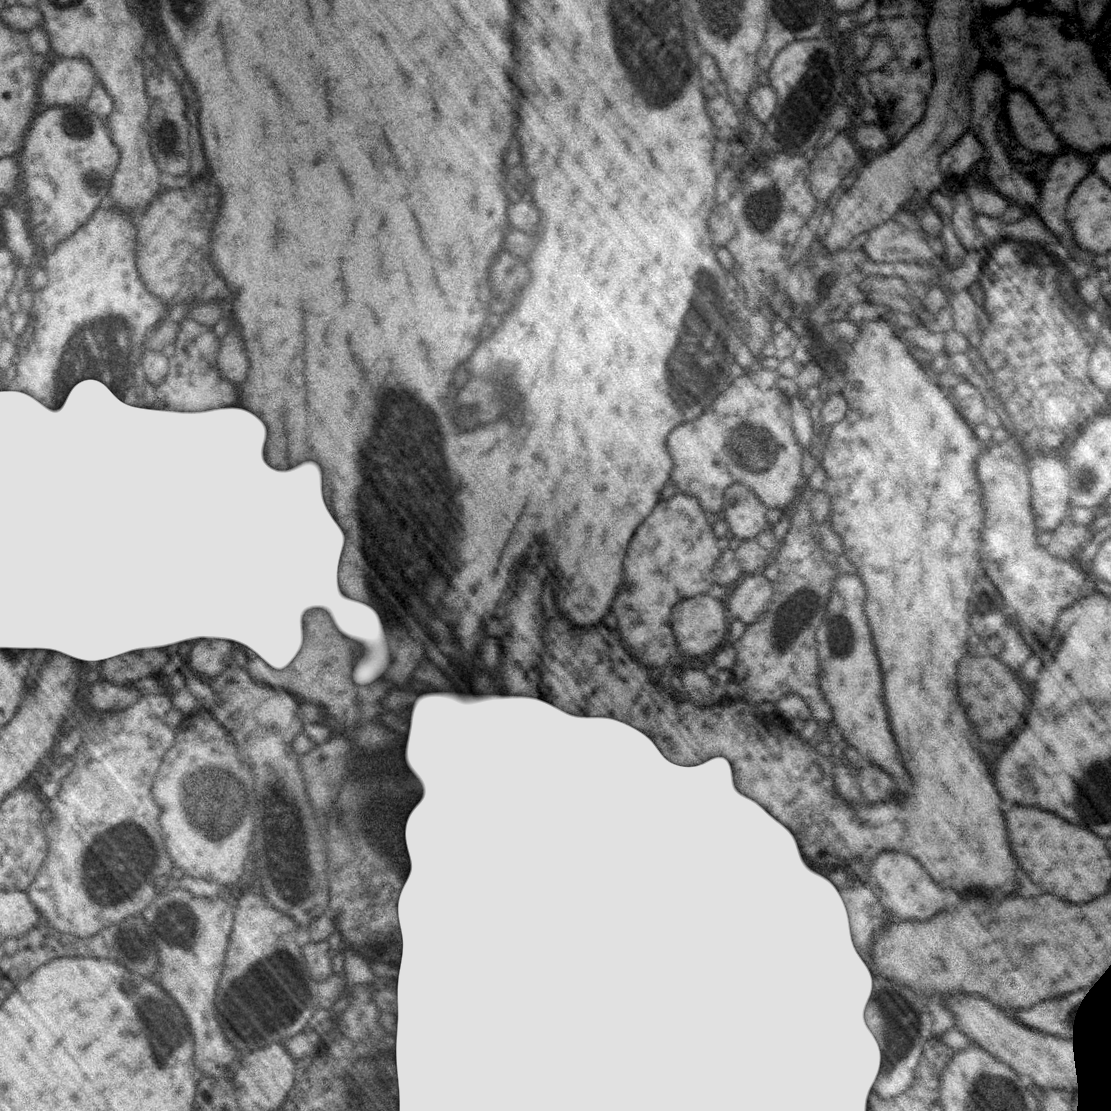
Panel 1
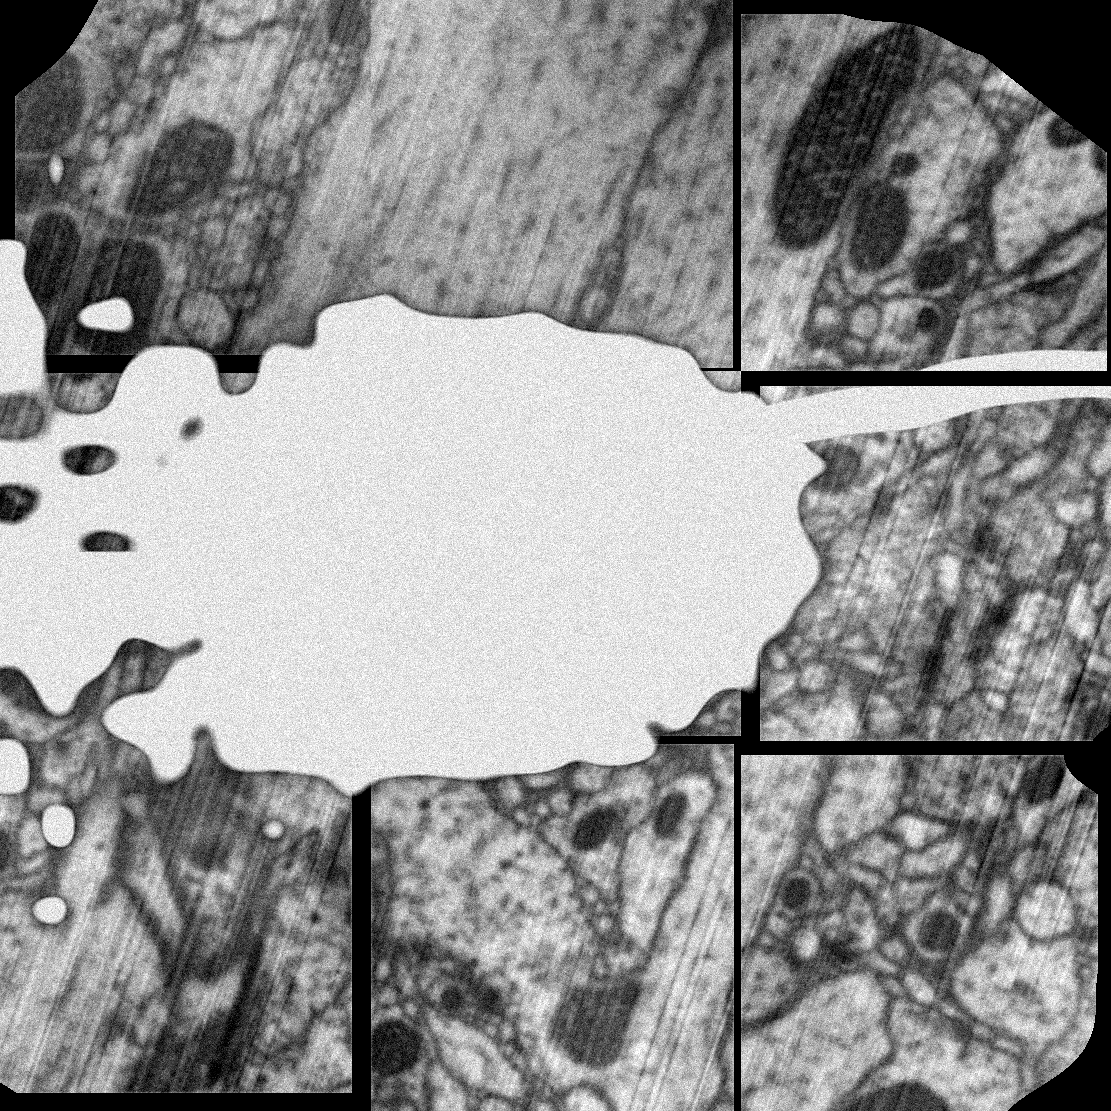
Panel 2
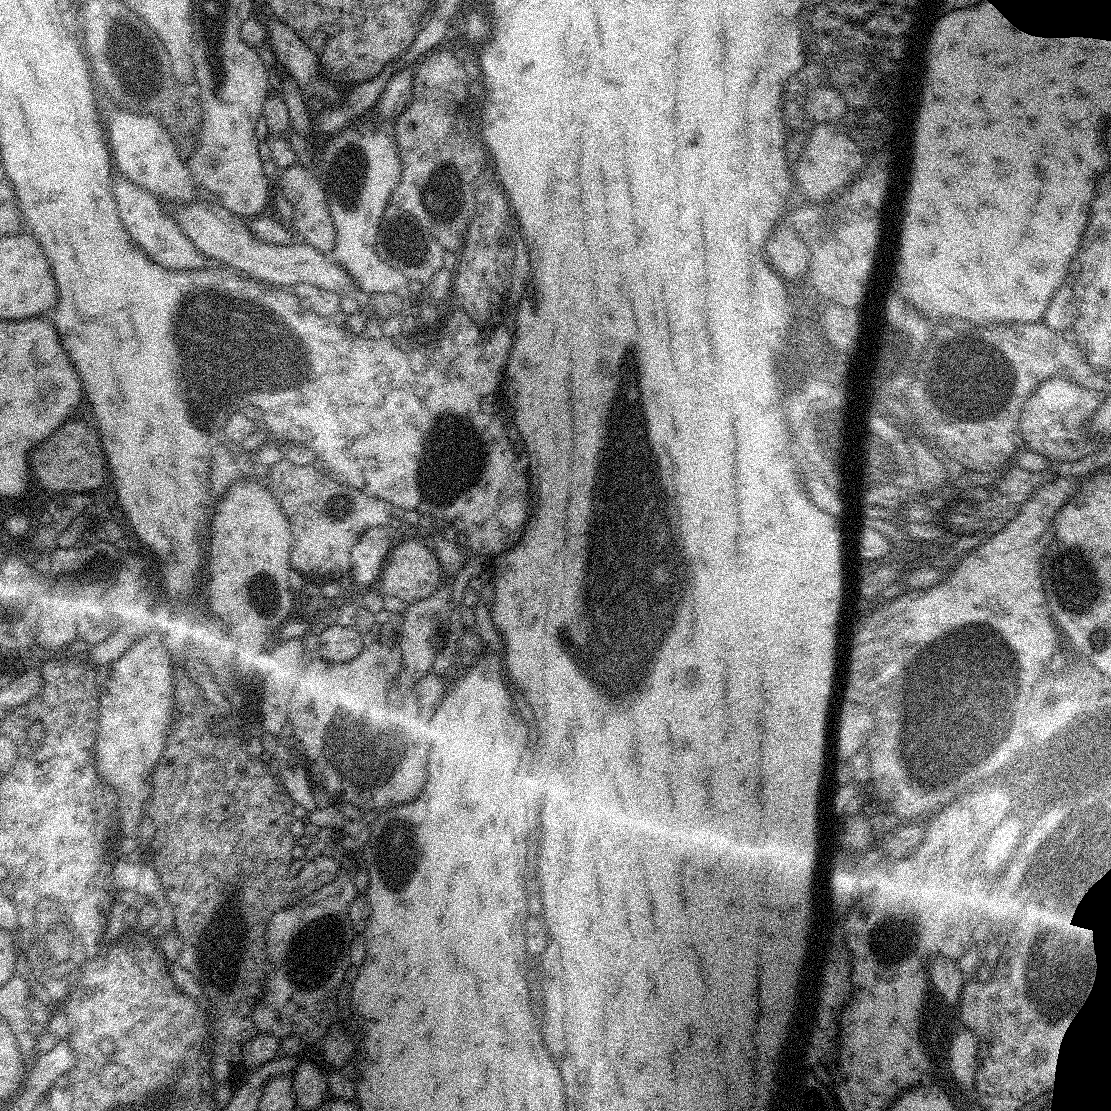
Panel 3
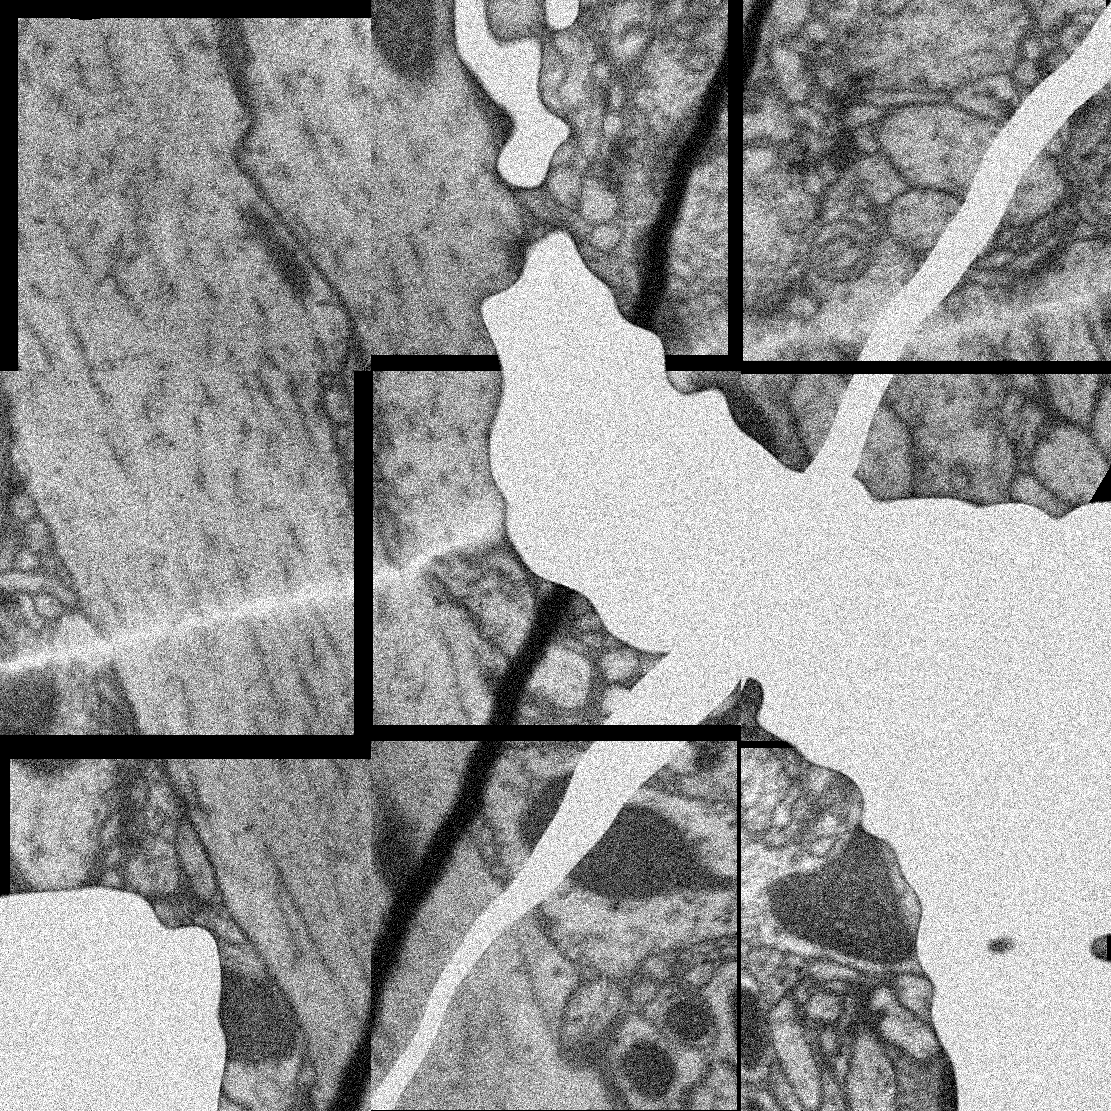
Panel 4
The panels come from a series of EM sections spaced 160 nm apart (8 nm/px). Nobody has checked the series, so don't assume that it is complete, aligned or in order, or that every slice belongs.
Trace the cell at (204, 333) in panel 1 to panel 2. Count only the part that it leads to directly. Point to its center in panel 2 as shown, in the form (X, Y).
(228, 267)

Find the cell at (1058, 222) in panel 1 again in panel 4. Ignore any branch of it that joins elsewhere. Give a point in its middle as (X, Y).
(877, 181)

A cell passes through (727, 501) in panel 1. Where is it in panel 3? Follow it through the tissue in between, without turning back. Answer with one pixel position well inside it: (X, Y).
(341, 642)

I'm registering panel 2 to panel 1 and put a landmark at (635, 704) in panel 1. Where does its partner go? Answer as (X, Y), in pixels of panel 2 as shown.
(455, 806)

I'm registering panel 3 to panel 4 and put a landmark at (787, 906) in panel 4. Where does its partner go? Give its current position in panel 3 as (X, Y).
(298, 353)

